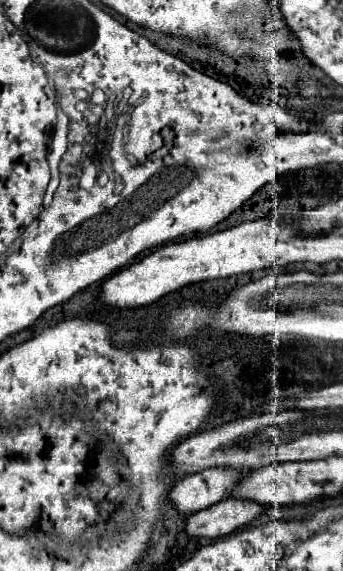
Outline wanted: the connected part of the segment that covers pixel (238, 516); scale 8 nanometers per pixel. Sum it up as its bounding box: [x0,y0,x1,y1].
[184,498,264,538]

